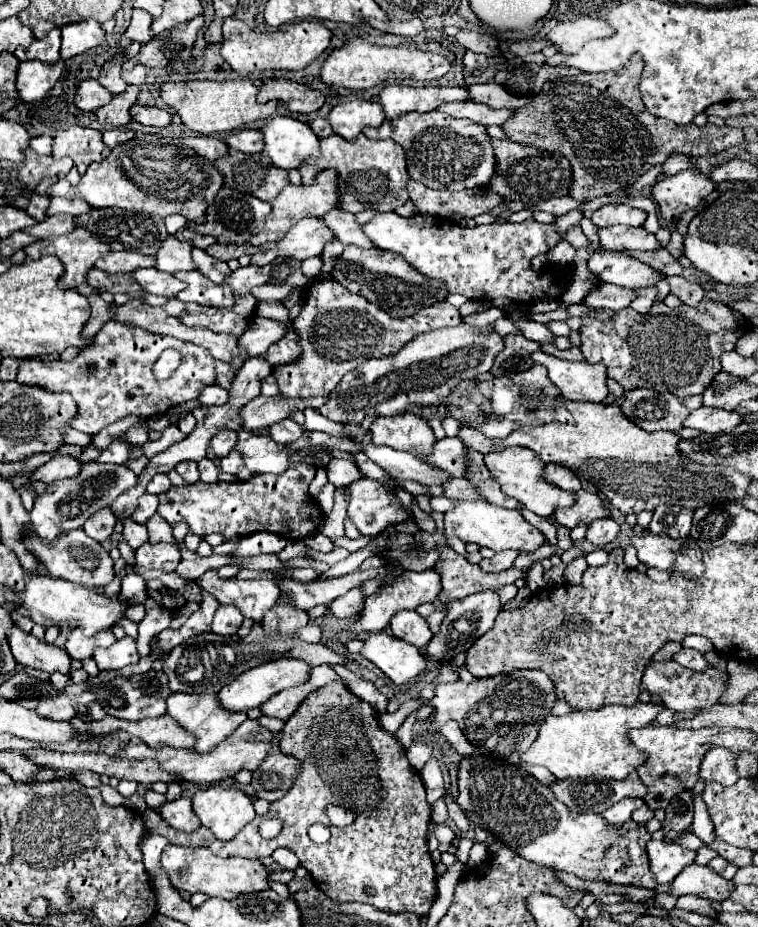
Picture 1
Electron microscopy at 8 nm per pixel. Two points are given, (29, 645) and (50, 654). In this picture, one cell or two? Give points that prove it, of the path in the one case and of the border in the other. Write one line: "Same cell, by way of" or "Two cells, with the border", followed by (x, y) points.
Same cell, by way of (39, 651)

